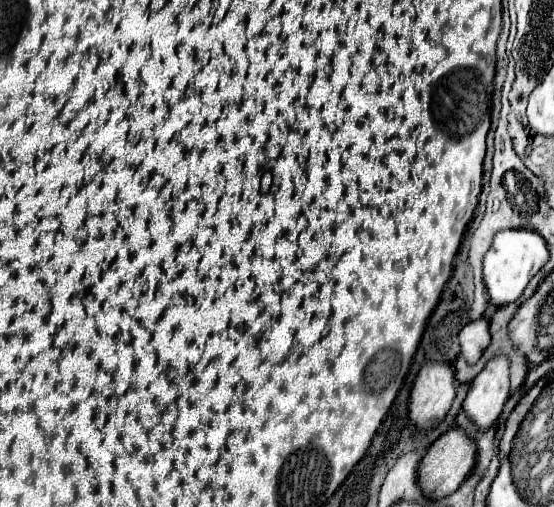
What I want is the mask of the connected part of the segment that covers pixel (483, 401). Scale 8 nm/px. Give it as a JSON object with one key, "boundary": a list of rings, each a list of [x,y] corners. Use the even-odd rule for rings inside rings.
{"boundary":[[[496,356],[470,382],[470,390],[462,408],[466,416],[480,430],[488,430],[496,424],[502,412],[502,406],[510,396],[508,366],[510,366],[510,360],[506,356]]]}

